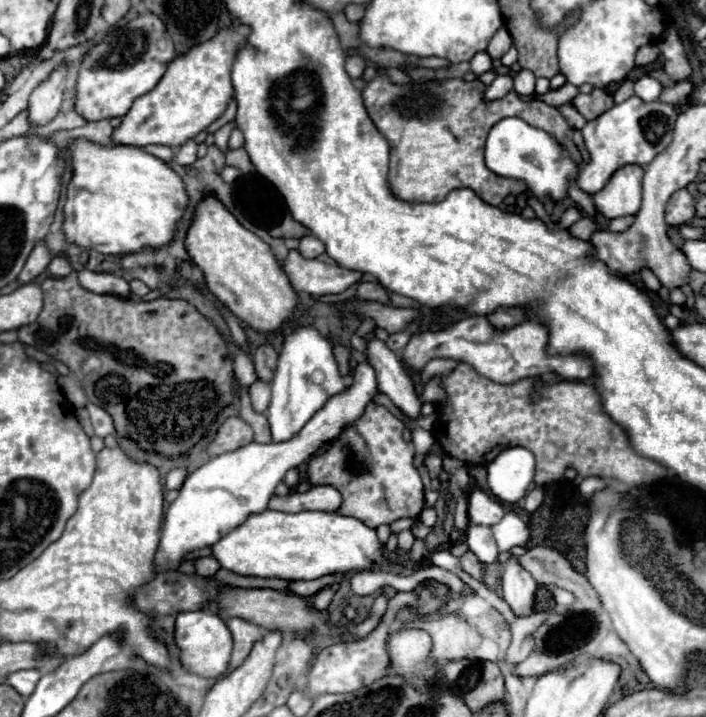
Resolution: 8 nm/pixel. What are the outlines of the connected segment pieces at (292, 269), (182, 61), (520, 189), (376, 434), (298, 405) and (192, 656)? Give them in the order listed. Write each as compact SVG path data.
M298 251L288 253L282 269L288 275L294 291L308 295L342 293L362 277L358 271L350 271L340 265L326 265L318 259L306 259Z
M234 21L230 27L220 29L212 39L190 47L186 53L170 61L158 85L150 93L138 97L130 111L122 117L122 125L114 131L112 143L136 147L150 143L180 147L214 123L226 111L228 101L234 97L230 69L236 53L248 45L248 33L248 25Z
M378 69L378 75L364 87L362 97L372 123L390 143L388 185L396 199L410 203L434 203L442 201L452 189L470 187L490 205L500 205L510 193L526 193L528 187L524 181L498 177L484 165L486 135L490 127L494 127L504 117L520 117L528 125L546 131L558 145L562 145L572 155L578 165L582 165L582 155L572 143L572 127L568 125L558 107L546 105L538 99L522 101L514 91L510 91L502 99L486 101L484 89L486 85L482 85L482 81L478 79L434 79L428 81L424 91L424 85L420 83L392 83L386 75L386 69Z
M370 403L356 423L330 441L324 453L312 457L308 479L314 485L336 487L344 497L338 513L356 517L374 529L382 523L420 515L424 505L422 479L414 467L414 445L404 441L402 431L404 423L398 417L386 407Z
M296 325L288 335L284 335L282 351L278 357L278 369L272 379L272 401L266 411L272 441L288 441L294 437L310 417L322 409L322 405L334 395L344 391L353 383L352 375L343 377L334 359L334 343L322 335L314 325Z
M182 611L176 615L174 623L174 643L180 649L180 665L200 677L222 677L228 671L228 661L232 653L232 637L226 621L212 611Z

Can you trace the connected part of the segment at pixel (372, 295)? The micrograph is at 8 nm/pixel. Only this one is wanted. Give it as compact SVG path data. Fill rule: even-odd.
M360 281L356 287L356 293L360 299L366 301L380 301L380 303L388 303L388 295L386 289L380 283L370 283L370 281Z

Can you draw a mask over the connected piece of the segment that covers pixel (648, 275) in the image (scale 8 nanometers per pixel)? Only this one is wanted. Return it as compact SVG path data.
M643 269L640 272L640 275L643 285L648 291L658 292L658 290L662 287L660 281L649 269Z

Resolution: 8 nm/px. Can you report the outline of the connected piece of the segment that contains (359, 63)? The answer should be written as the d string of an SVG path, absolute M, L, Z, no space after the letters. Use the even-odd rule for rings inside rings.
M348 57L346 71L350 77L360 77L364 71L364 59L362 57Z

